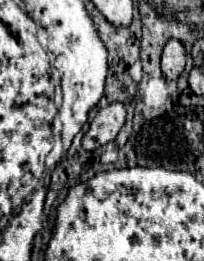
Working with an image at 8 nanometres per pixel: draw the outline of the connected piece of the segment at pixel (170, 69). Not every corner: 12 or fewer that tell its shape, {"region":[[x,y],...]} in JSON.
{"region":[[170,39],[162,53],[162,73],[178,79],[186,65],[186,49]]}

